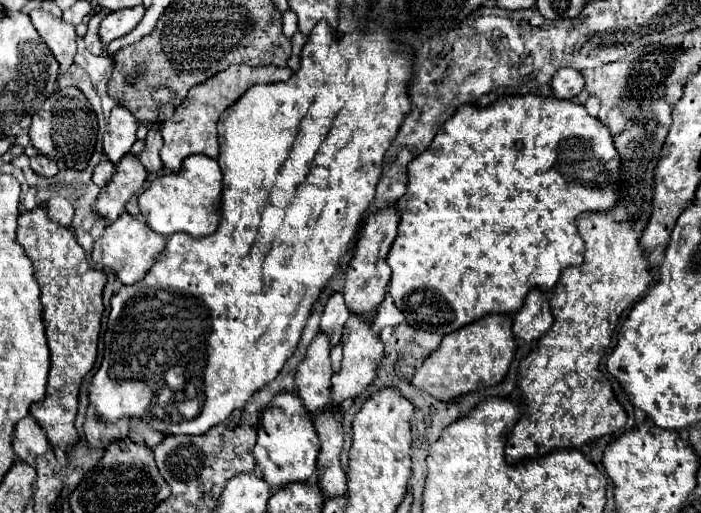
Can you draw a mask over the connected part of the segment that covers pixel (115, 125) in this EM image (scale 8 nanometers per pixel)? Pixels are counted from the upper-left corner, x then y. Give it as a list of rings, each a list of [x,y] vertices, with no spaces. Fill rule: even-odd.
[[[115,106],[111,110],[111,118],[107,124],[107,132],[103,134],[103,152],[111,164],[117,164],[123,154],[127,154],[133,146],[137,132],[135,116],[125,106]]]

